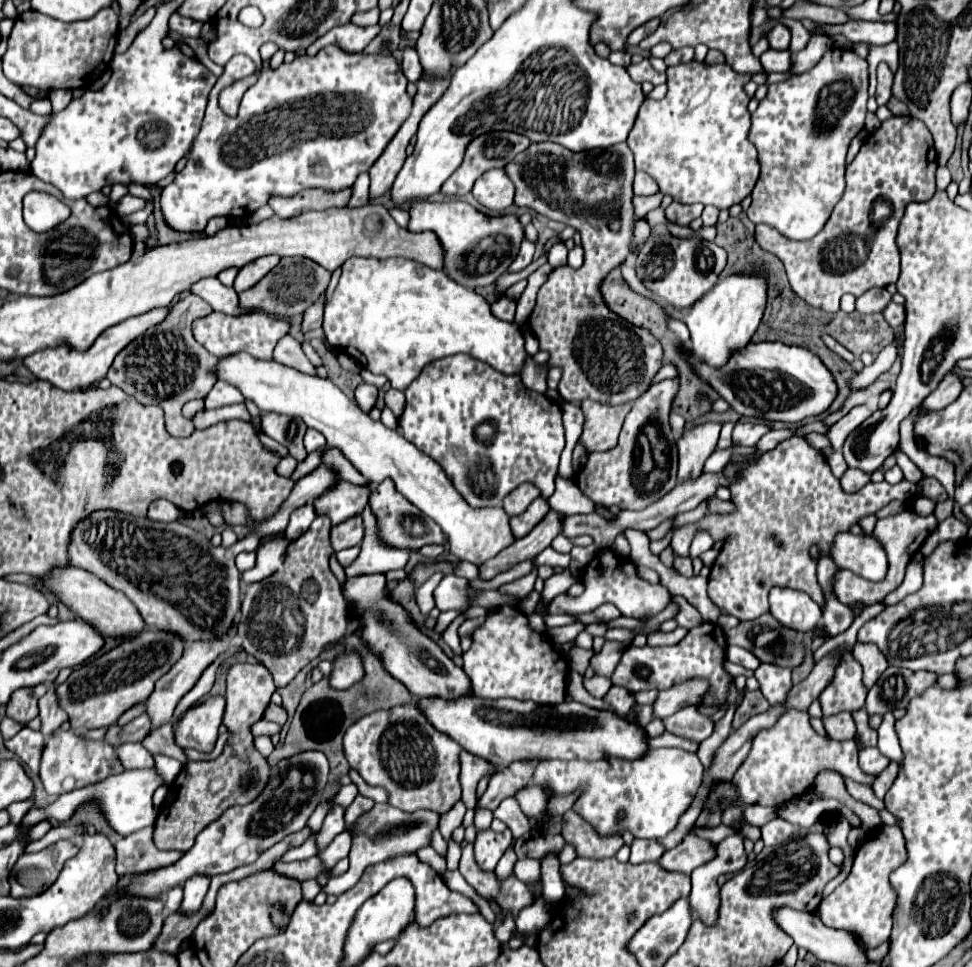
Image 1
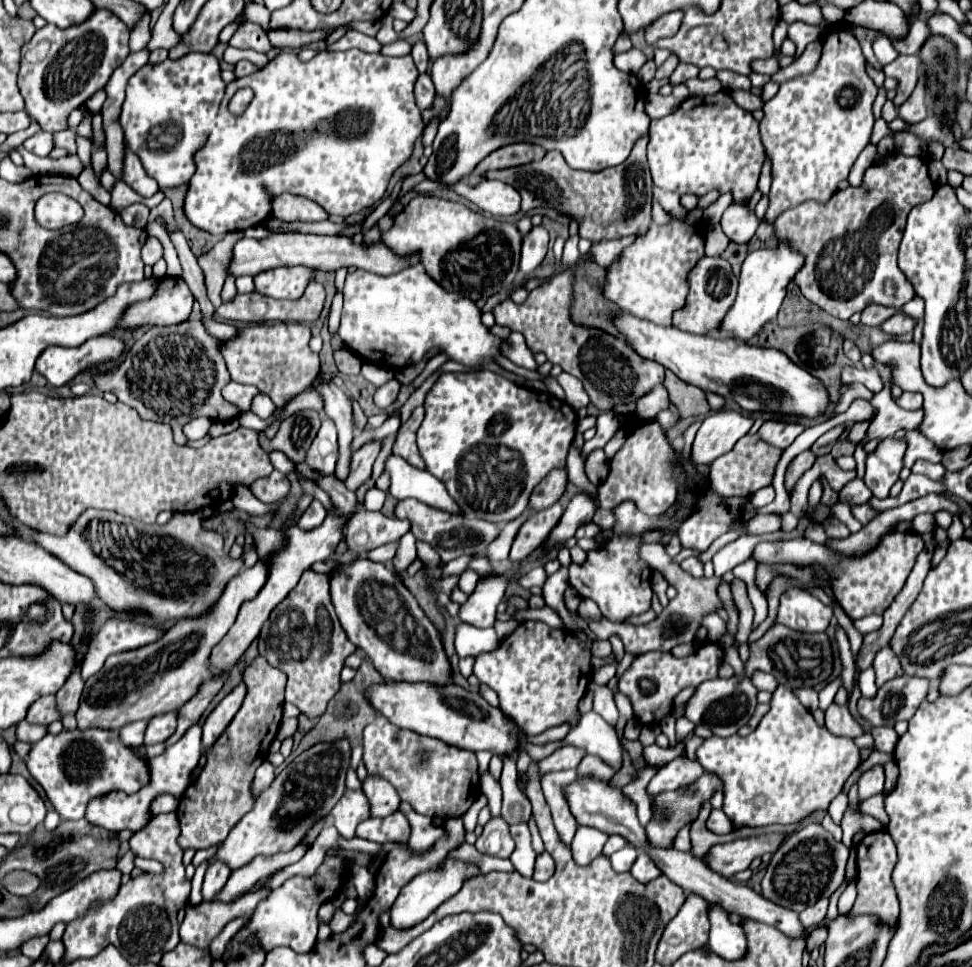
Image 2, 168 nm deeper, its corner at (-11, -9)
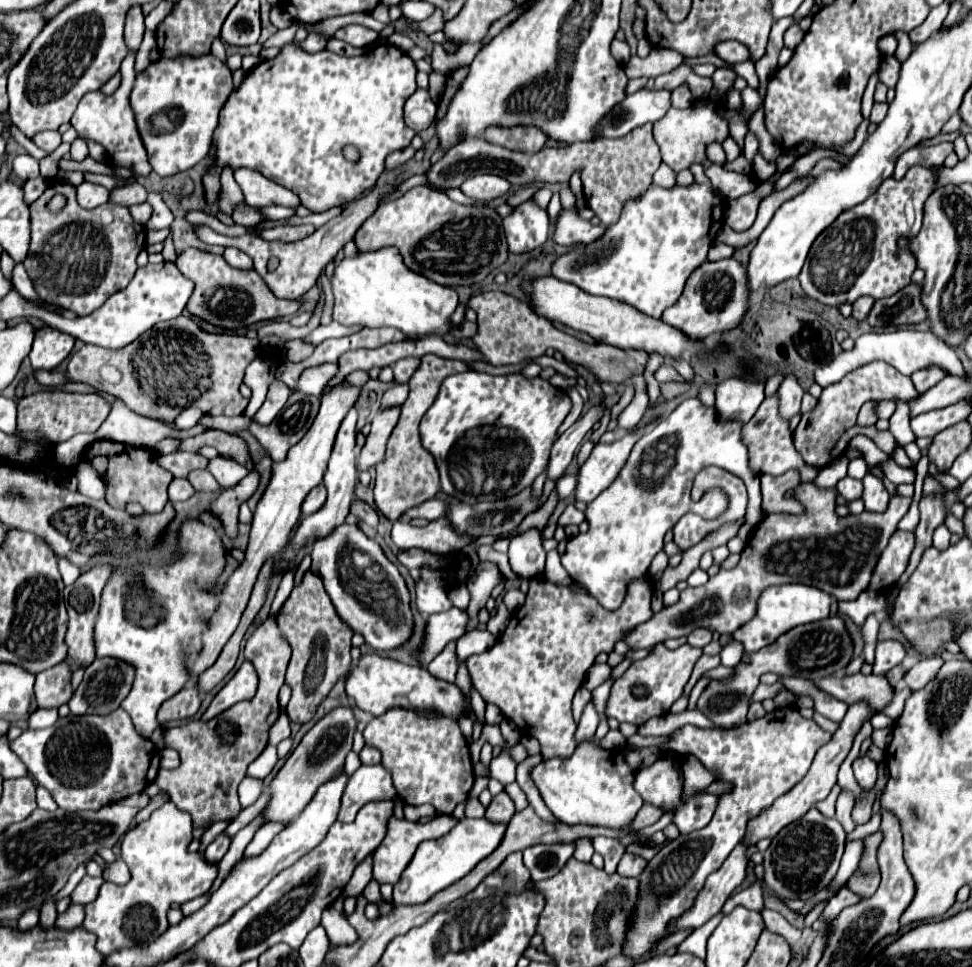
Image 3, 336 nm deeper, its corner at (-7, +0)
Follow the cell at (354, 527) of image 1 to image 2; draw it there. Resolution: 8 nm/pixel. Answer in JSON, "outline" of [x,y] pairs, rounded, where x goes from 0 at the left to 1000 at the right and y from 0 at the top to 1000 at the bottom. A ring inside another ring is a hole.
{"outline":[[[371,524],[357,541],[355,559],[363,572],[376,576],[382,568],[413,557],[421,547],[421,537],[400,537],[394,531],[382,531]]]}

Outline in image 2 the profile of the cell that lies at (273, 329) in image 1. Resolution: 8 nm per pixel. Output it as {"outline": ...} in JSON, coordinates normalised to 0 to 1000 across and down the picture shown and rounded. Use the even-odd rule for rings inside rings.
{"outline":[[[271,334],[254,340],[246,340],[246,349],[231,353],[227,363],[240,394],[266,400],[279,415],[289,421],[326,390],[328,369],[318,361],[320,340],[310,334]]]}

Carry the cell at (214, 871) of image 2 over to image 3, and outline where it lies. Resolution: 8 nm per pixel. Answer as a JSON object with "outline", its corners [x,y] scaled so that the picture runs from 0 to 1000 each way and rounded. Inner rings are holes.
{"outline":[[[225,862],[225,865],[221,867],[221,871],[217,871],[217,873],[213,875],[213,879],[211,879],[211,889],[213,889],[215,893],[223,893],[223,891],[231,885],[231,881],[236,879],[236,871],[238,871],[236,865]]]}

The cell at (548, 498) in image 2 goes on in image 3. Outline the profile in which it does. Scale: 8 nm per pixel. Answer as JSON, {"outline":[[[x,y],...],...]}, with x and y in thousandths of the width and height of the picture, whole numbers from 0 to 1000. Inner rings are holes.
{"outline":[[[616,420],[608,422],[598,434],[594,434],[585,445],[581,445],[575,451],[575,455],[569,459],[569,465],[567,465],[567,474],[565,474],[565,482],[563,482],[563,496],[573,498],[581,490],[594,463],[598,461],[598,457],[602,455],[604,447],[610,443],[610,438],[616,436],[618,428],[620,428],[620,424]]]}

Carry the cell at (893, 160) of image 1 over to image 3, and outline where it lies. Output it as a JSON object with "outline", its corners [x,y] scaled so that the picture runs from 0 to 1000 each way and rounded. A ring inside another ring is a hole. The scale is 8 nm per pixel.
{"outline":[[[941,170],[927,186],[910,186],[890,209],[867,217],[861,228],[841,244],[832,259],[832,267],[822,283],[828,304],[849,316],[863,319],[869,312],[880,312],[884,306],[904,310],[929,300],[937,292],[943,275],[937,263],[925,259],[923,246],[943,242],[950,228],[950,209],[962,196],[960,192],[960,180]]]}

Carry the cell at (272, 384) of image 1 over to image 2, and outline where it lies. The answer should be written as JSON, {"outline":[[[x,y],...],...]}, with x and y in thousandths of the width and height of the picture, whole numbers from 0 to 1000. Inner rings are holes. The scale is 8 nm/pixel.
{"outline":[[[400,471],[396,485],[402,491],[402,504],[400,510],[406,516],[429,516],[437,522],[462,528],[462,531],[474,531],[470,520],[462,514],[458,502],[441,491],[441,487],[433,487],[429,483],[423,483],[417,475],[408,471]]]}

